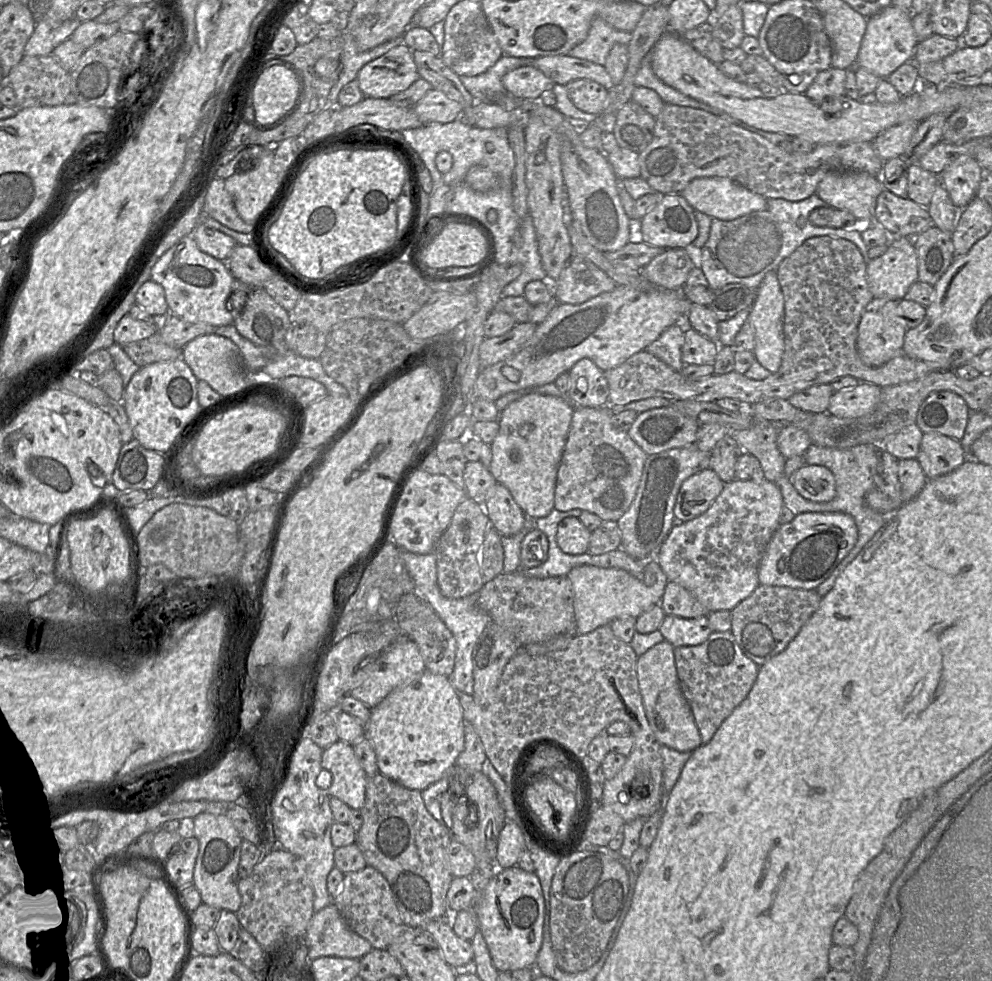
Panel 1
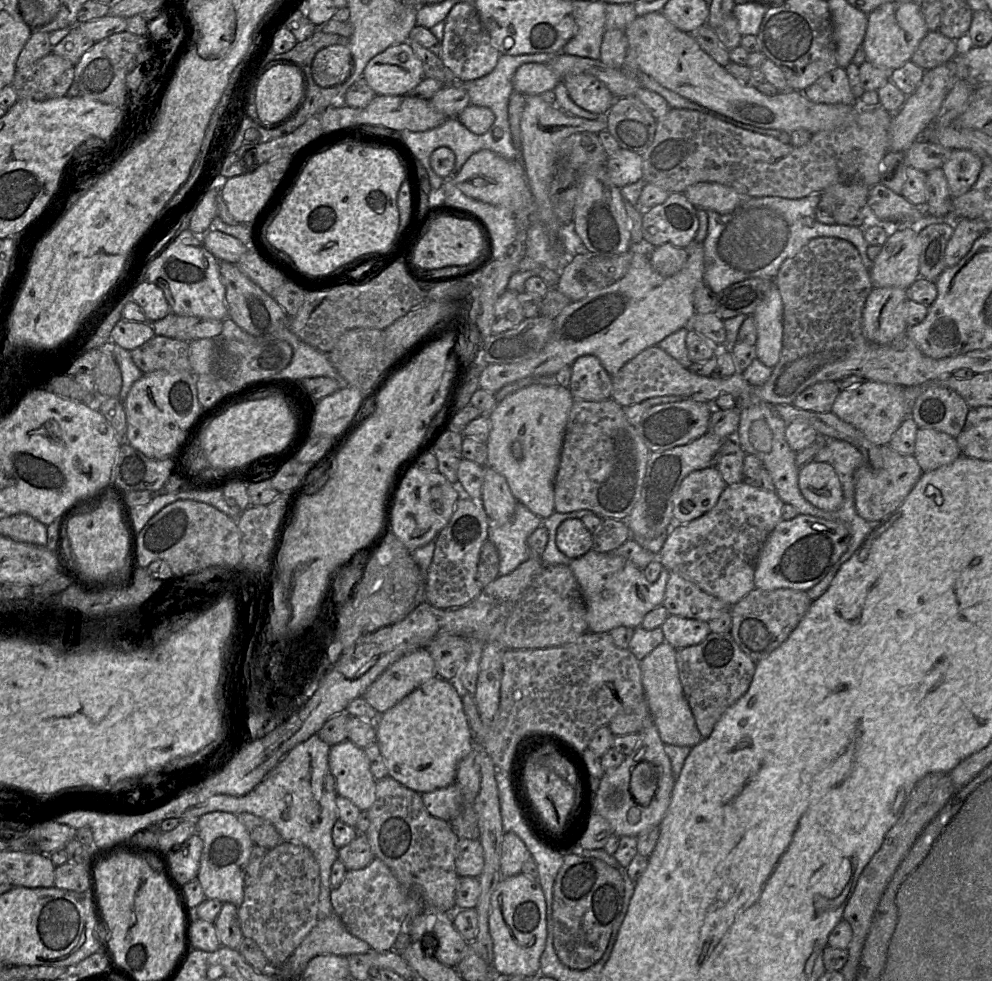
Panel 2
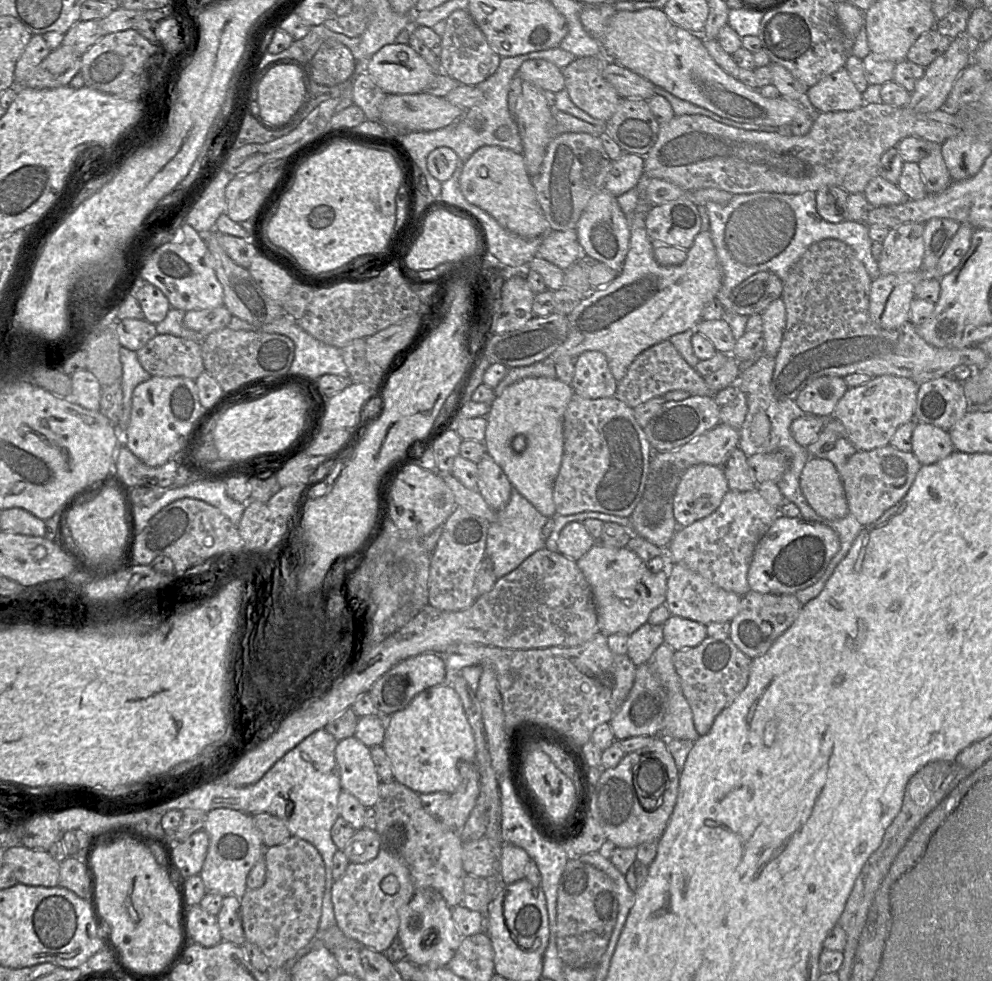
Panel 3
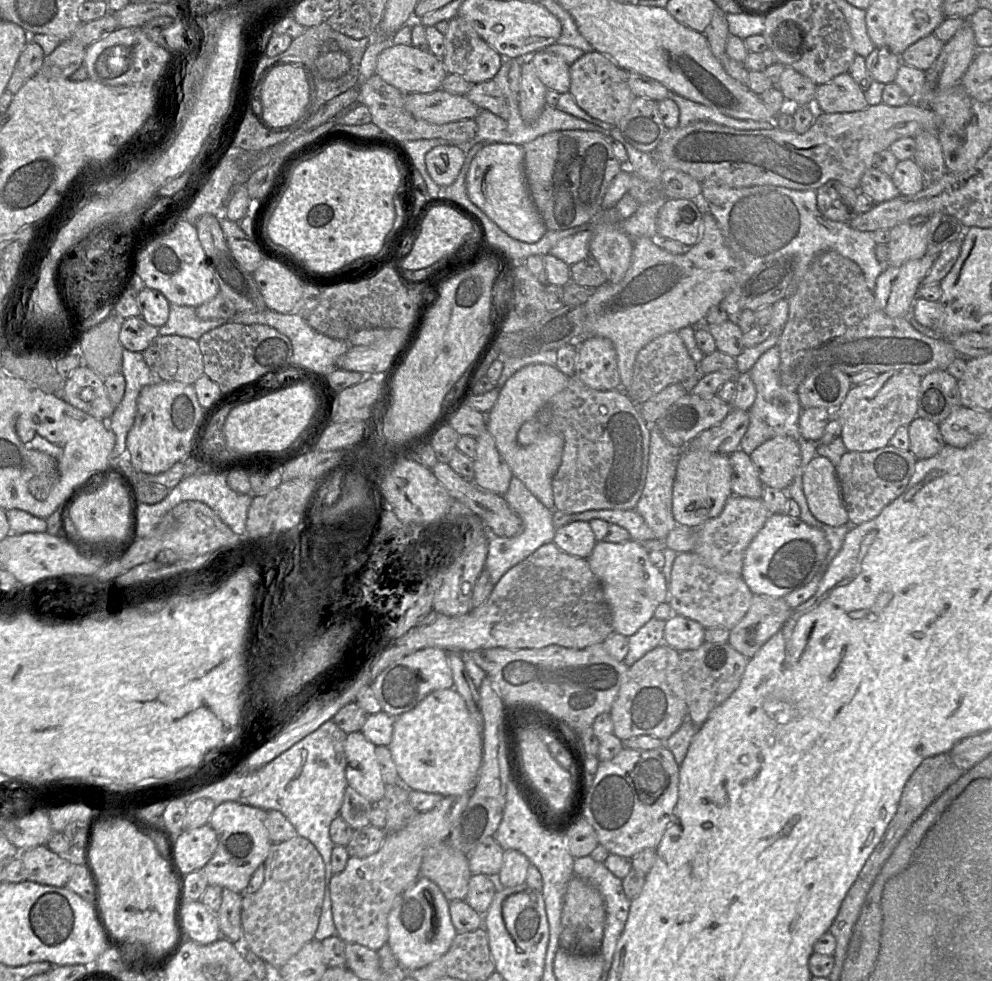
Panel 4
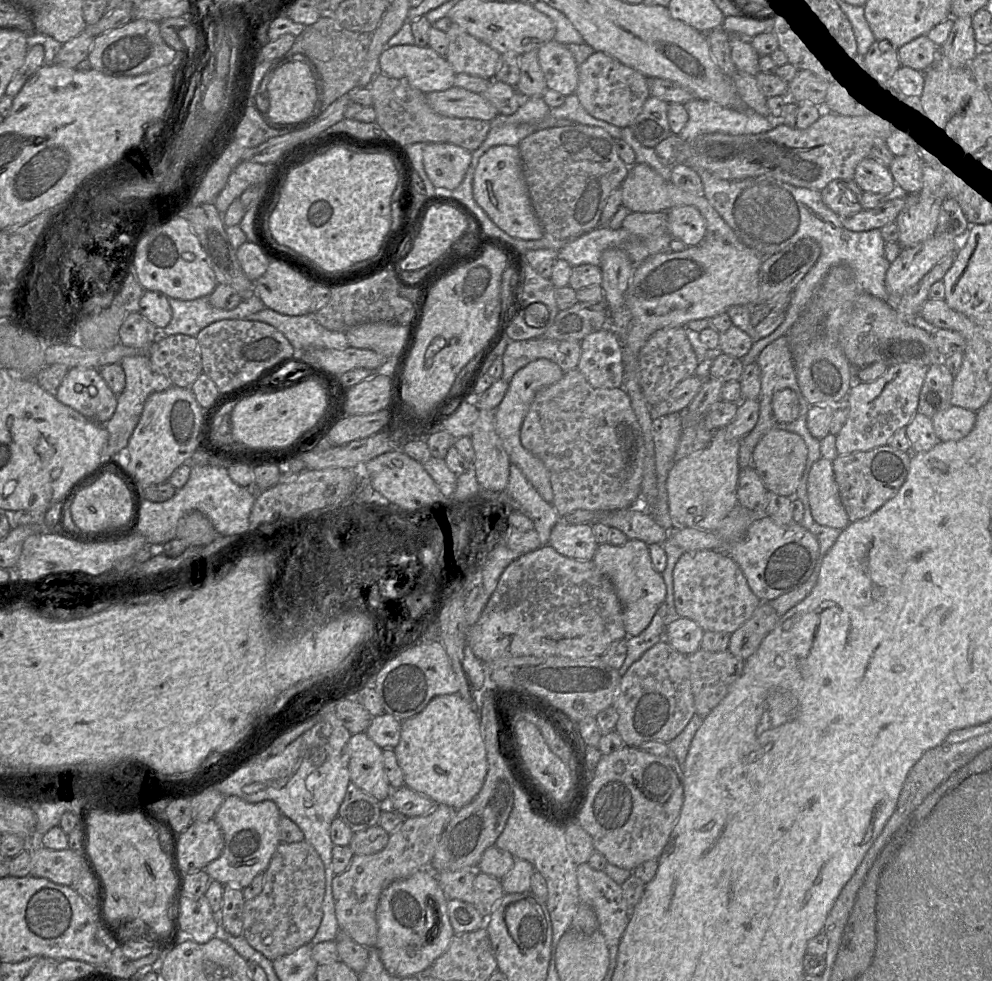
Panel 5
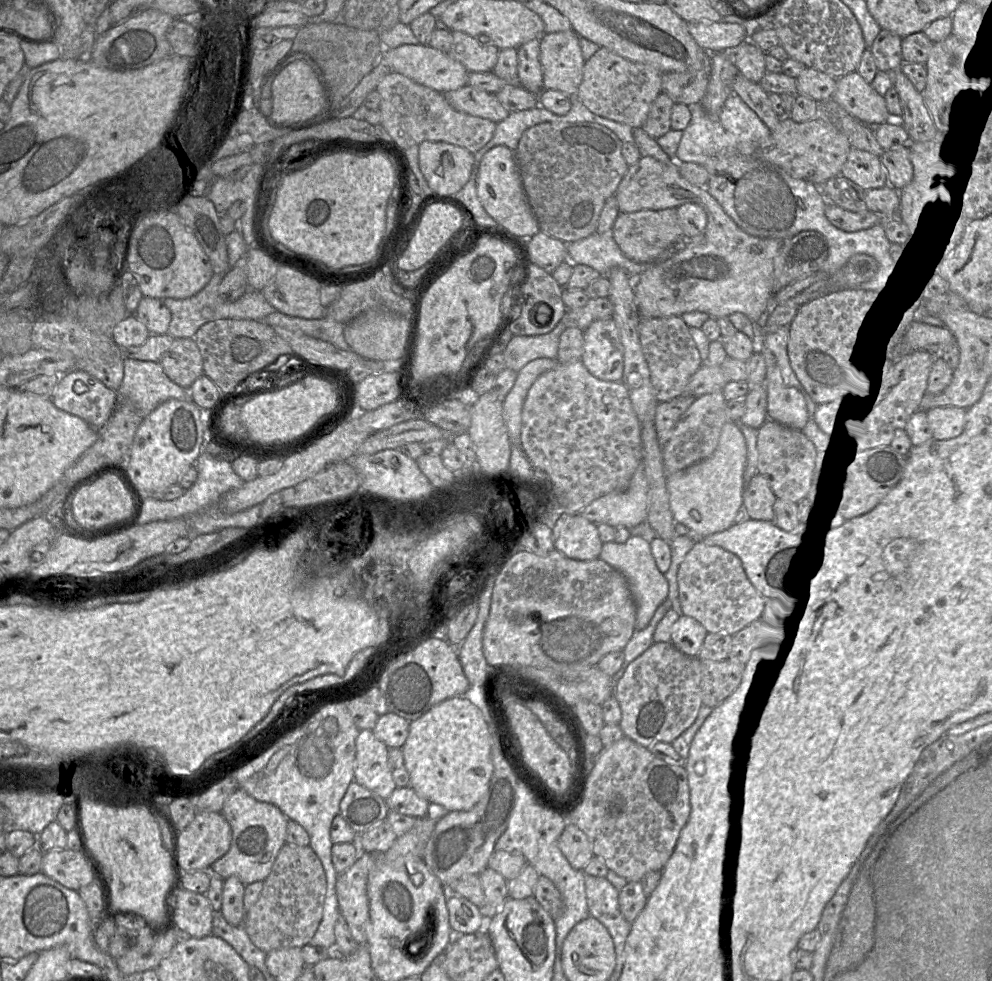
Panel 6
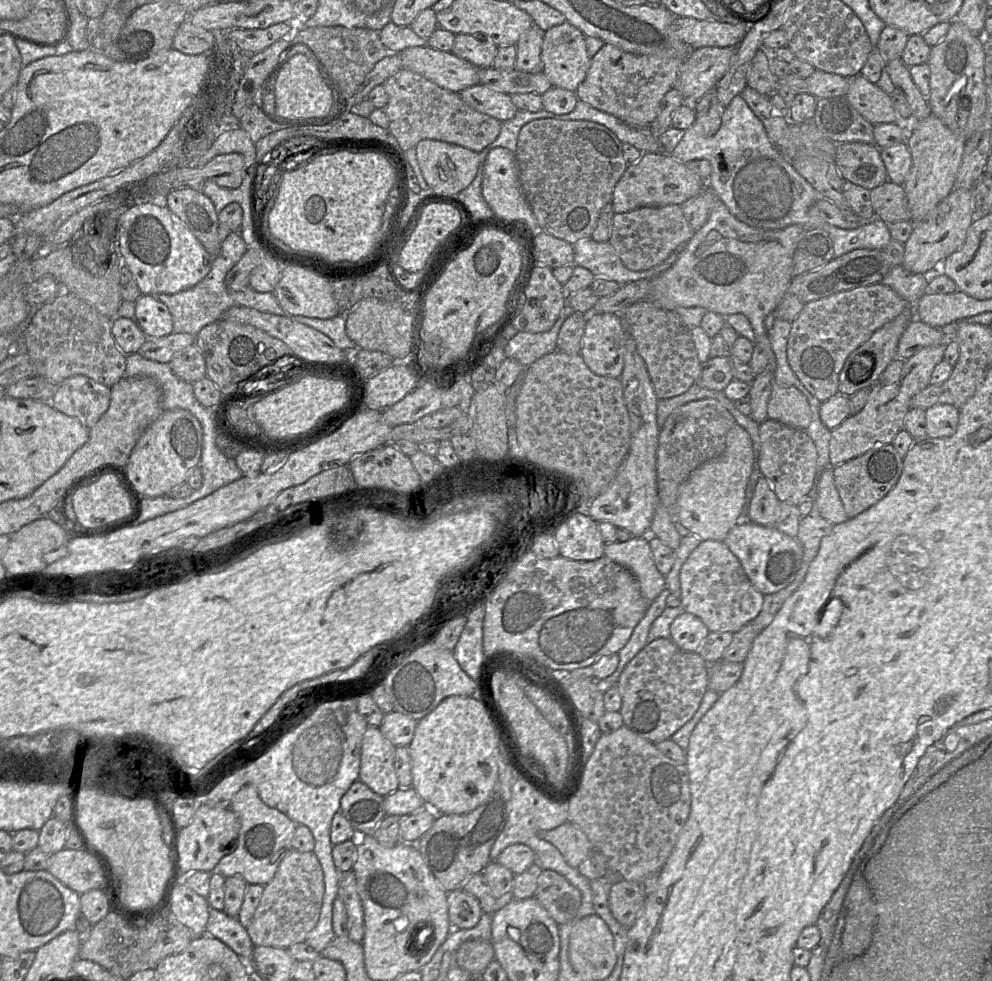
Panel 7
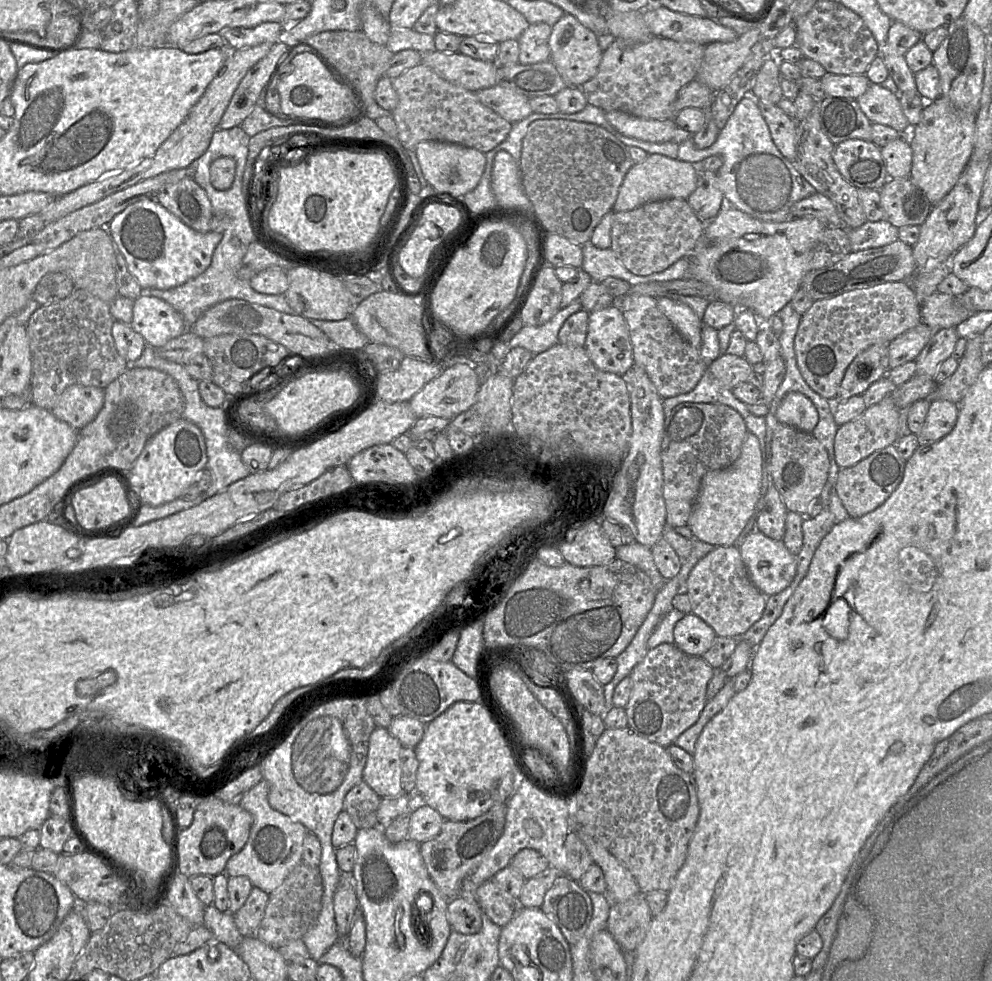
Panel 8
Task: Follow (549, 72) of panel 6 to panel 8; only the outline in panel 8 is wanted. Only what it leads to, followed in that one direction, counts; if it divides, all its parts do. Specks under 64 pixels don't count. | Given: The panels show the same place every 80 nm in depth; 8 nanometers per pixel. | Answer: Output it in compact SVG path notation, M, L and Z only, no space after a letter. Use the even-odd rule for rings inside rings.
M565 13L552 26L549 46L550 60L556 66L567 86L580 87L596 75L603 54L598 44L597 34L581 24L573 15Z

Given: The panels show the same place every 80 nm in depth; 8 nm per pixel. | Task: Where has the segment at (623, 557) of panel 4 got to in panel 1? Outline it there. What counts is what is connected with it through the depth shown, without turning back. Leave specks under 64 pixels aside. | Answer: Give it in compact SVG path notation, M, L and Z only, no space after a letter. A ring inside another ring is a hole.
M650 558L645 570L651 570L657 575L656 583L647 586L629 572L617 568L600 568L593 565L574 567L569 573L574 592L574 611L576 619L576 634L588 634L598 627L610 624L613 620L625 616L638 618L655 605L661 604L668 578L658 562Z

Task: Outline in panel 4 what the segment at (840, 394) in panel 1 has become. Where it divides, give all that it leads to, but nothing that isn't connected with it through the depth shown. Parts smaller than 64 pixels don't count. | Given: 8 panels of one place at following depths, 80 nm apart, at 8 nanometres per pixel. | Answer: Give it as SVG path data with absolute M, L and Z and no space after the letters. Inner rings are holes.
M908 370L887 371L859 385L853 385L844 401L832 413L842 425L841 438L848 452L872 451L889 445L889 440L899 426L909 425L917 416L918 396L922 377Z

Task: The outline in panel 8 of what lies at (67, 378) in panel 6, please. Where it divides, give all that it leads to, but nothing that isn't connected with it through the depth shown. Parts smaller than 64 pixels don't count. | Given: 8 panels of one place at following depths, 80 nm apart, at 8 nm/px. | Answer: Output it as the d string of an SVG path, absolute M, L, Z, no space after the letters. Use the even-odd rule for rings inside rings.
M79 384L68 386L51 410L53 415L80 430L92 422L104 405L104 389Z

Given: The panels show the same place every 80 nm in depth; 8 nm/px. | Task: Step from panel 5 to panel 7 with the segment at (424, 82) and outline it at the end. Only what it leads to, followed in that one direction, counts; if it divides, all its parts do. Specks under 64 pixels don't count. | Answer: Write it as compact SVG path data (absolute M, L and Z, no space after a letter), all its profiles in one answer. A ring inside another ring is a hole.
M427 45L407 48L401 51L399 55L402 69L415 72L443 89L460 93L462 90L479 83L480 68L452 52L443 52Z

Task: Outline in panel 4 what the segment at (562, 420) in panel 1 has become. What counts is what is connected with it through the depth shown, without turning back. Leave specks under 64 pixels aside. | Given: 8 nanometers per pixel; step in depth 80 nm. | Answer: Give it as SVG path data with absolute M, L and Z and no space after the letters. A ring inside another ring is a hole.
M532 364L514 373L500 388L498 399L487 414L487 429L492 435L501 458L511 469L513 476L520 479L527 489L549 510L556 510L552 480L562 459L564 440L558 434L538 437L531 445L518 444L518 431L522 424L536 413L569 382L567 375L556 366Z

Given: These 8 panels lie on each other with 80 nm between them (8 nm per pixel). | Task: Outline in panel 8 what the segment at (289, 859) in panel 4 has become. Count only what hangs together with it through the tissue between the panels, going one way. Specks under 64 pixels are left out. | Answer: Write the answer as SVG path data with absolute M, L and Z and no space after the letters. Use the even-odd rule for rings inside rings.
M301 862L269 895L264 917L255 932L255 937L279 949L297 939L302 939L315 924L322 908L323 880L319 867Z

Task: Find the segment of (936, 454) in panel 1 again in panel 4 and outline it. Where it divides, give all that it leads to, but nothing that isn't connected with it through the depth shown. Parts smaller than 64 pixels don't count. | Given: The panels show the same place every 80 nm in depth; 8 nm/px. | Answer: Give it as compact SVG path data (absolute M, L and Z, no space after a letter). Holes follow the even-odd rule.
M916 416L908 430L909 451L917 459L931 458L946 445L939 426L931 420Z

